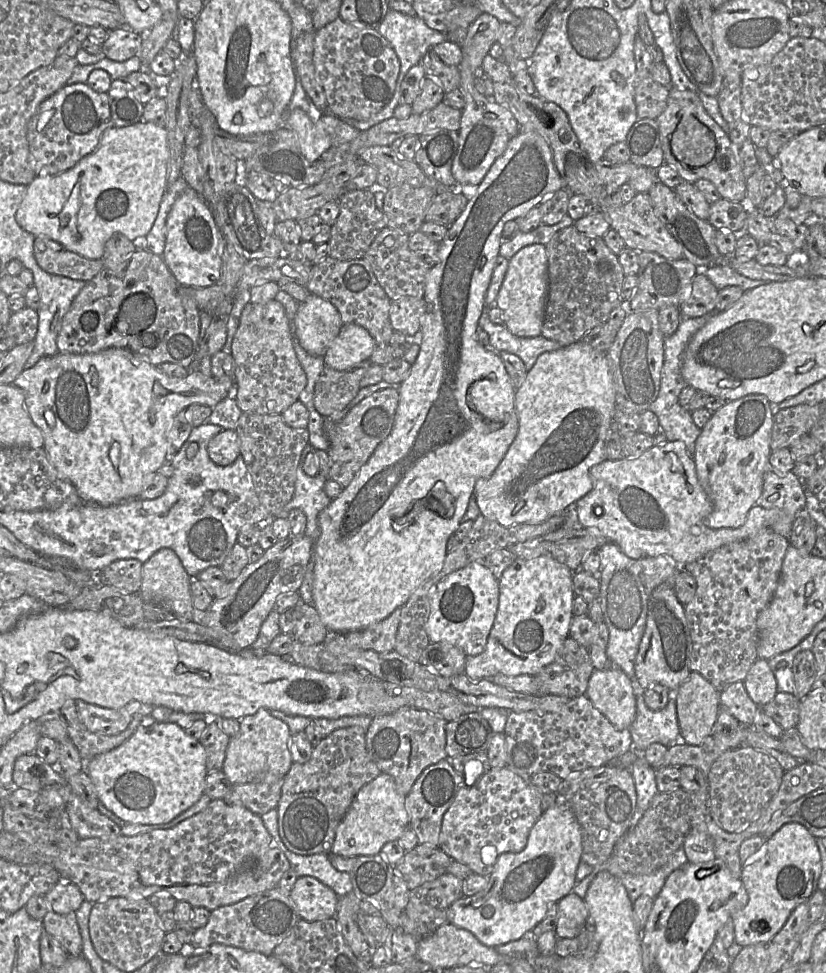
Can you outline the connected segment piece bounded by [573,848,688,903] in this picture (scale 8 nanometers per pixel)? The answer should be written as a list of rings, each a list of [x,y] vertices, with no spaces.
[[[683,848],[678,849],[663,867],[648,875],[624,873],[612,865],[608,859],[606,862],[595,866],[588,876],[576,883],[573,892],[584,899],[587,889],[595,876],[601,871],[609,871],[623,884],[633,903],[642,895],[649,896],[655,900],[669,875],[686,863],[688,863],[688,860]]]

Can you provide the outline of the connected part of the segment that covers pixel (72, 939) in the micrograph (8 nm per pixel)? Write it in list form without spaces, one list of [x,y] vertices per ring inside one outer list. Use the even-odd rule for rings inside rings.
[[[49,910],[42,921],[44,930],[61,944],[69,956],[82,955],[82,937],[76,912],[58,914]]]

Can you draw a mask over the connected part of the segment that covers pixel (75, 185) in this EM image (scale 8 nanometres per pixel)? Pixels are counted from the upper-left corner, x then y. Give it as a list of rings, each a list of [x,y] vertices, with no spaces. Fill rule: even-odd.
[[[144,121],[125,127],[112,126],[102,134],[96,148],[72,168],[57,175],[36,176],[27,185],[27,193],[15,218],[22,229],[35,237],[47,237],[83,257],[101,259],[105,243],[114,233],[121,233],[130,241],[149,233],[167,190],[168,170],[169,148],[165,127]]]

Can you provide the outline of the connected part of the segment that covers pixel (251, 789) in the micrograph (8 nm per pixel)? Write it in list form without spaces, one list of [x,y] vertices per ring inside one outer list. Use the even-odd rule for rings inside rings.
[[[283,778],[269,783],[233,784],[231,792],[223,799],[229,804],[244,806],[262,816],[277,808],[282,785]]]

